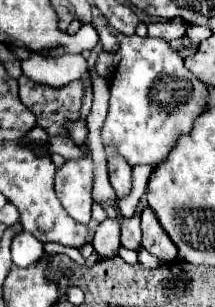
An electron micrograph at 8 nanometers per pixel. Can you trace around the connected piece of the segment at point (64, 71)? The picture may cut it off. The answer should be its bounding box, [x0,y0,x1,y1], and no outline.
[22,54,88,88]

